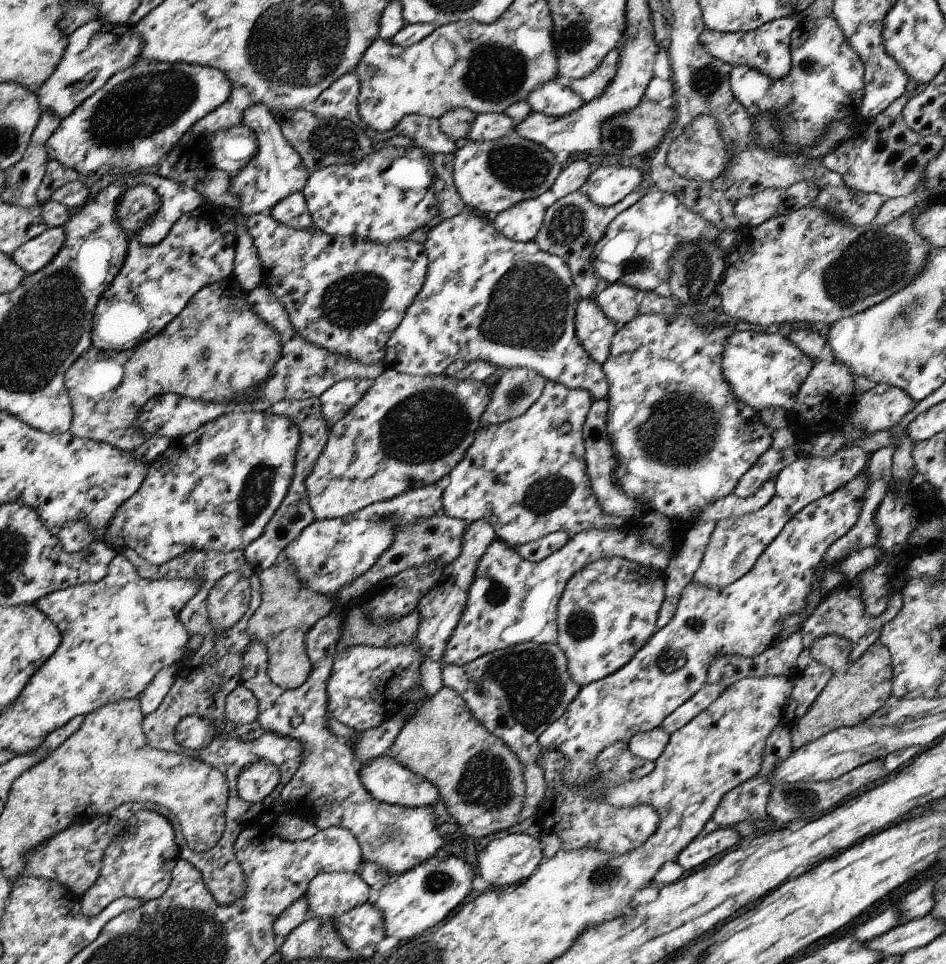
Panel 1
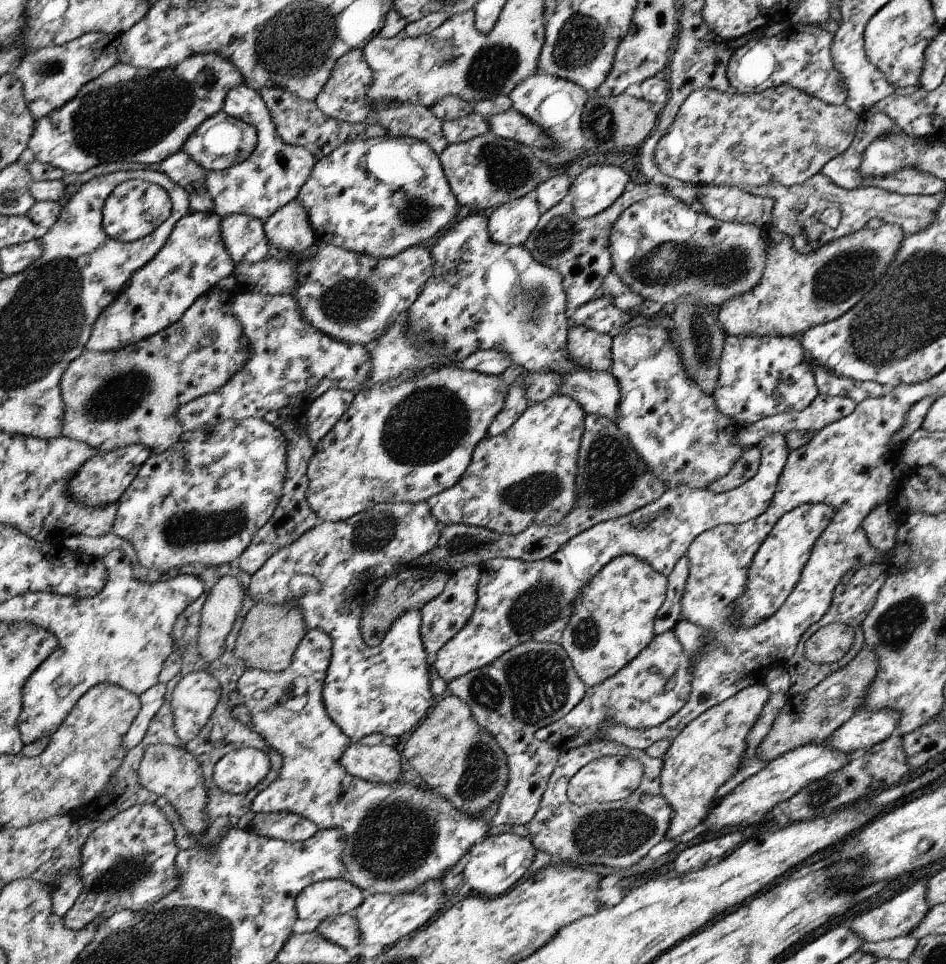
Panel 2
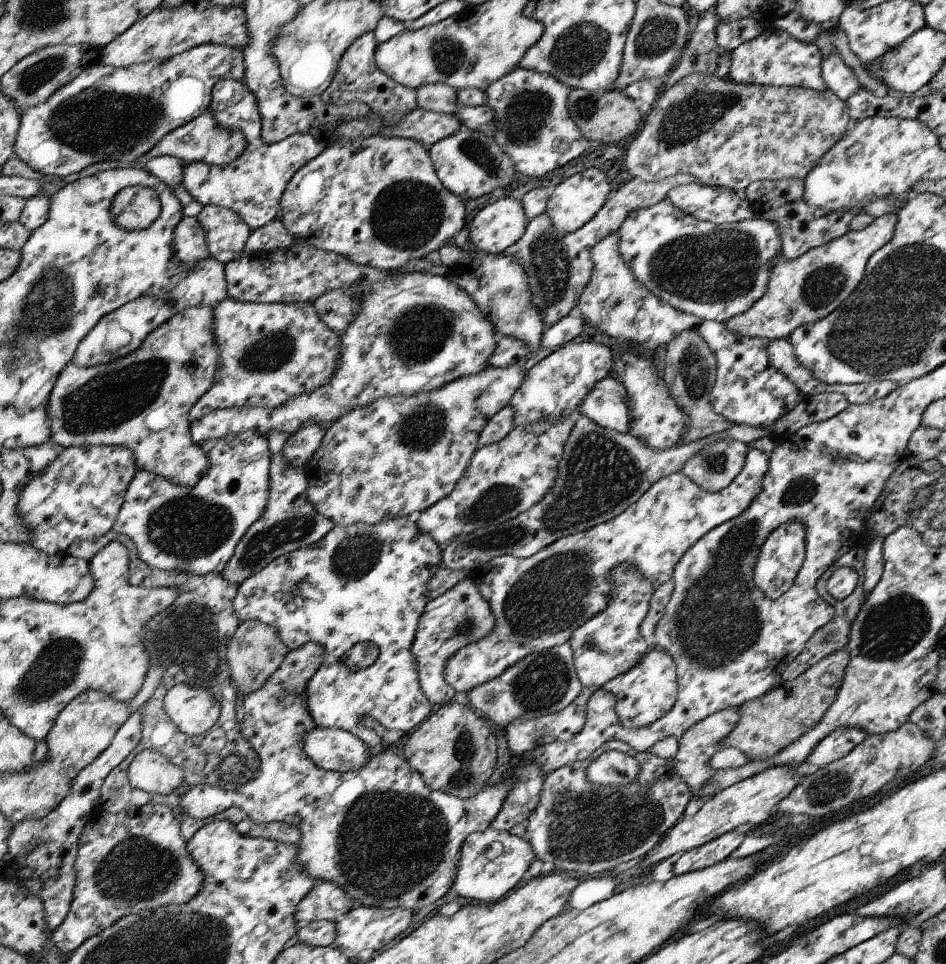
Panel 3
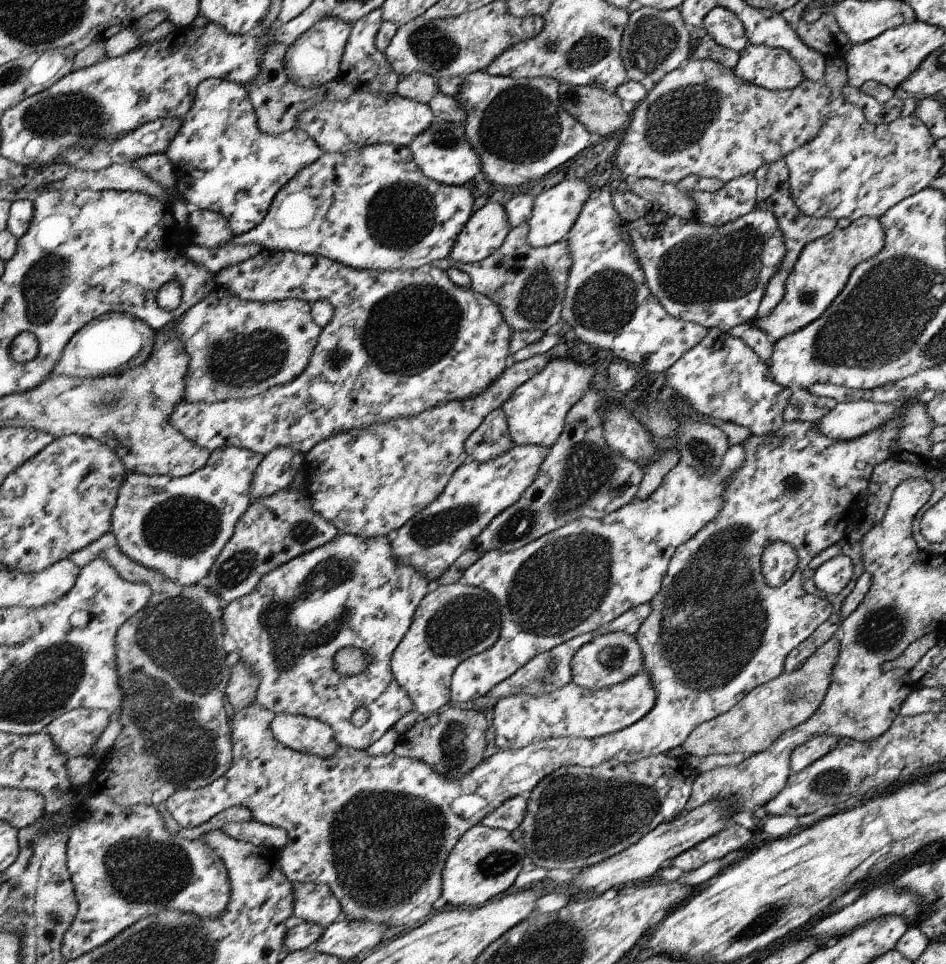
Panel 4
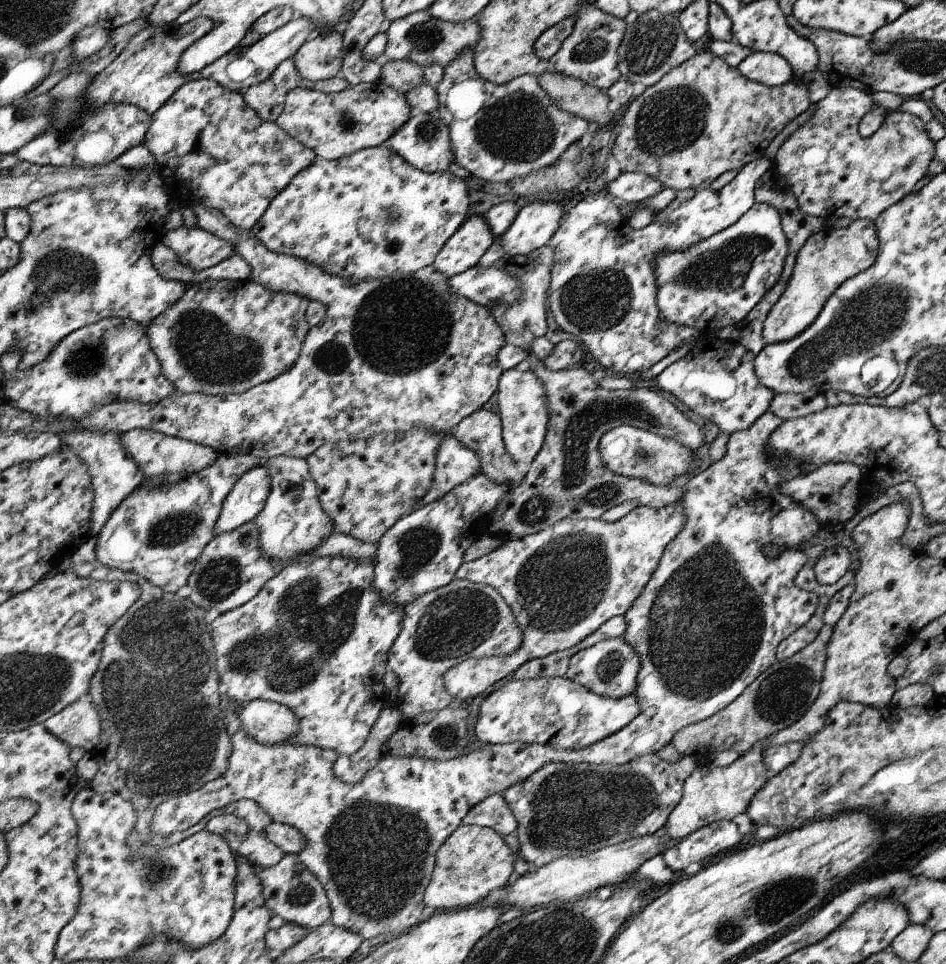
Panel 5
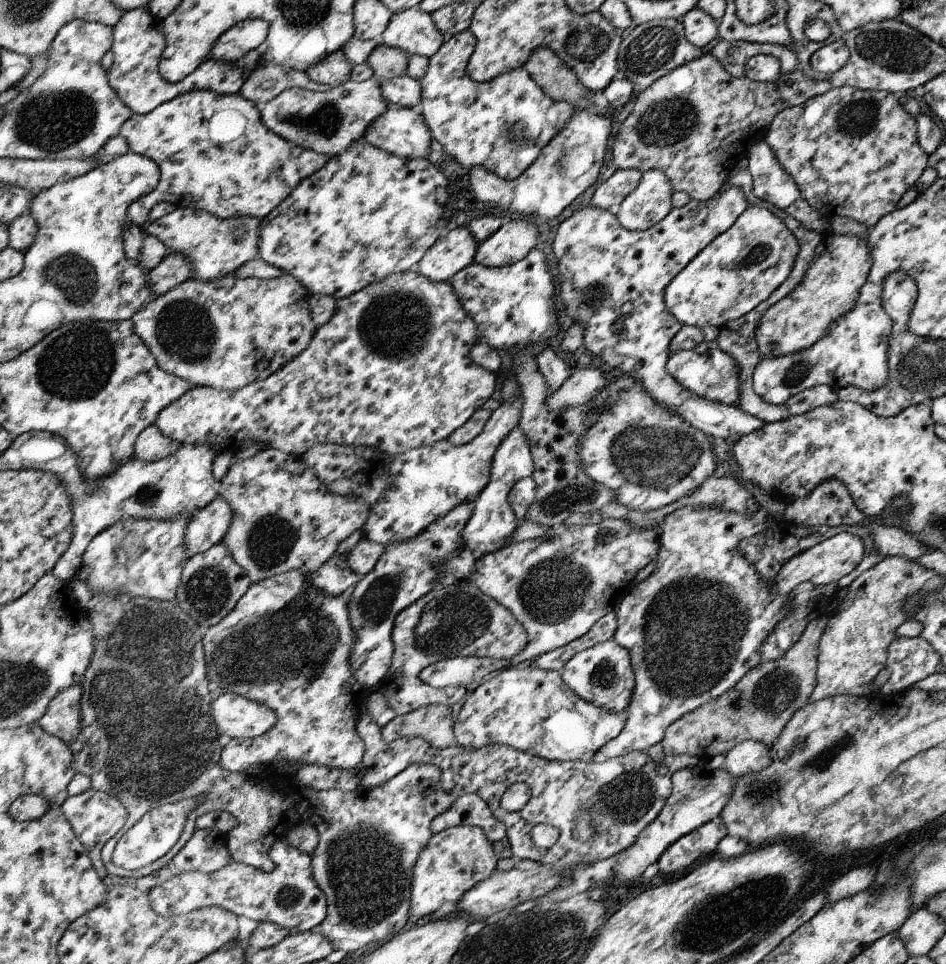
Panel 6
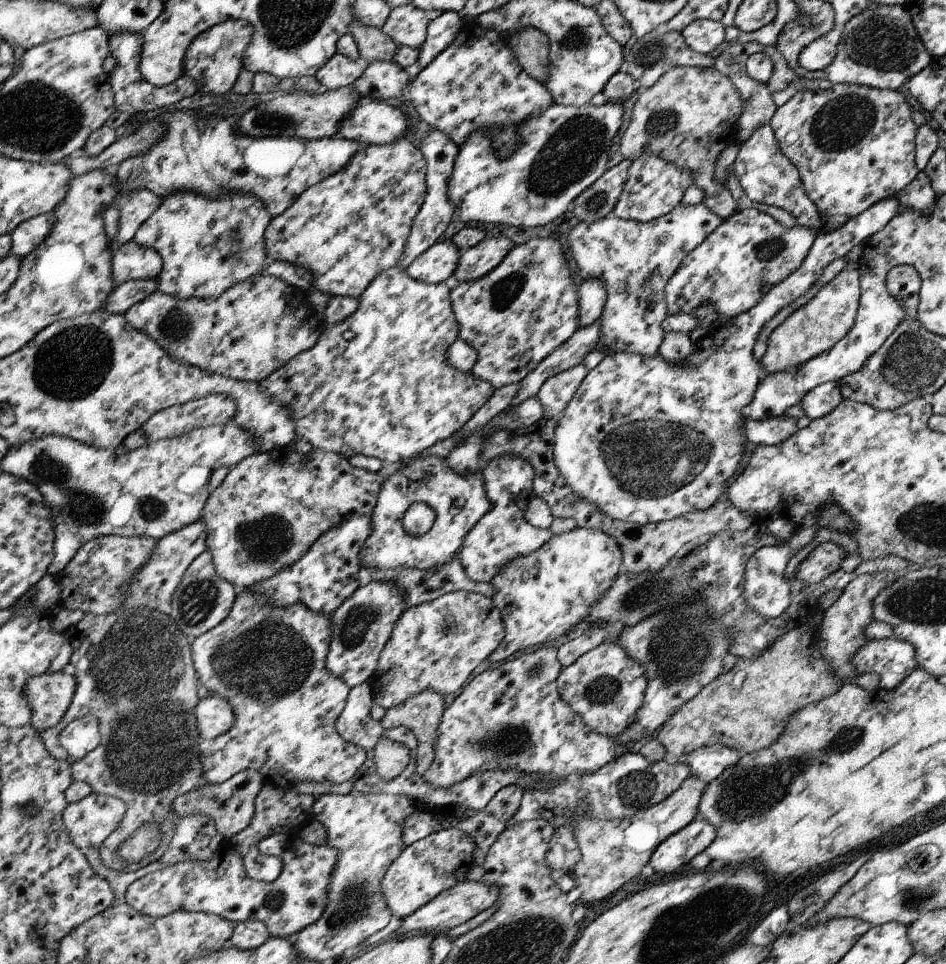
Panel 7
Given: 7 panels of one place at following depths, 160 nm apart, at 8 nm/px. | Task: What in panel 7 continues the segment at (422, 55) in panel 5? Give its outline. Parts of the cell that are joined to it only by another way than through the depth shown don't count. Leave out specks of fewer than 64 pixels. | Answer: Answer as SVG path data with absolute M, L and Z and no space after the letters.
M411 1L392 9L381 30L392 37L397 46L417 50L425 44L430 23L424 10L417 8Z

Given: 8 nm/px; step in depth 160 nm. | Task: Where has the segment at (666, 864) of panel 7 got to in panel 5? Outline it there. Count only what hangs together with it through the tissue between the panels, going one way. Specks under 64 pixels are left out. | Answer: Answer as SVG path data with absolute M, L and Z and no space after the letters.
M724 819L702 827L666 848L662 852L664 862L674 872L682 872L690 864L698 864L710 856L734 850L742 838L744 836L738 832L736 824Z

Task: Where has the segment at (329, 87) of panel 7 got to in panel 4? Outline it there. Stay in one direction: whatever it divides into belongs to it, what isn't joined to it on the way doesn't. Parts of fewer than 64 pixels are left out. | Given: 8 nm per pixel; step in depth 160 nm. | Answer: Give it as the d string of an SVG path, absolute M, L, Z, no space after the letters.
M329 16L303 32L285 54L285 67L289 79L301 87L315 87L338 79L341 60L345 54L345 44L351 35L352 23Z

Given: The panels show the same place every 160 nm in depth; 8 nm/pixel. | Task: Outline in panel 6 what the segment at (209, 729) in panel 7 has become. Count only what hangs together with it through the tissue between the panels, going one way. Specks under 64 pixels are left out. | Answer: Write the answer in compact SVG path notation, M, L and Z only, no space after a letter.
M224 693L214 702L213 716L221 733L232 739L258 738L278 720L272 707L234 693Z

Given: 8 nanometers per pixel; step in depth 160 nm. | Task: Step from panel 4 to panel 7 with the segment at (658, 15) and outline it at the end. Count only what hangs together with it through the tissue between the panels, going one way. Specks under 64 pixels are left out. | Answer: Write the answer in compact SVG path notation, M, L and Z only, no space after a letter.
M672 30L672 32L666 32L666 34L660 35L660 38L655 43L647 43L643 54L638 52L638 38L630 40L630 46L626 44L624 72L630 74L638 86L651 88L666 72L678 66L714 68L715 64L715 58L711 55L694 52L694 50L686 45L685 38L682 37L682 34Z

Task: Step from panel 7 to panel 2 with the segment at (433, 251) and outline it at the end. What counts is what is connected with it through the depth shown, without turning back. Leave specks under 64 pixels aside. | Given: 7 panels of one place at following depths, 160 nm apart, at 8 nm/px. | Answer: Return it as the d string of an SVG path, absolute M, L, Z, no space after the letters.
M536 192L501 204L488 218L491 240L508 246L523 245L541 216Z

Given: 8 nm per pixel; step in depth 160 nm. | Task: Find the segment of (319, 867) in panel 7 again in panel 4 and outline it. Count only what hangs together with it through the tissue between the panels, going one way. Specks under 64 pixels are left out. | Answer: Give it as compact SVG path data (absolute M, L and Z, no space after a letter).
M294 883L294 915L306 922L330 927L342 917L342 902L326 883Z

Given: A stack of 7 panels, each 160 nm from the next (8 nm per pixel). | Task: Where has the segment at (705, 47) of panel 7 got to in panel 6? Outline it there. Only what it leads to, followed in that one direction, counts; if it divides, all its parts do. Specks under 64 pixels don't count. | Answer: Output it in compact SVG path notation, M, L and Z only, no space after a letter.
M697 6L688 12L682 20L685 27L685 36L698 48L706 46L718 37L719 23Z

